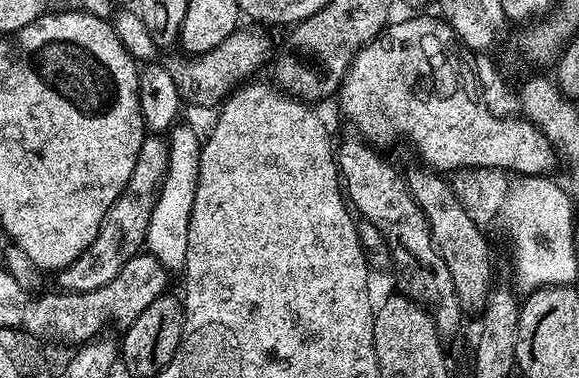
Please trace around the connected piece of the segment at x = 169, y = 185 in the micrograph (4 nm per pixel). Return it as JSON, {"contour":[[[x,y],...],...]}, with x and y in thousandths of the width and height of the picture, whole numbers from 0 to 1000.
{"contour":[[[309,323],[294,341],[287,362],[290,397],[290,455],[282,489],[273,500],[273,519],[257,582],[250,656],[268,677],[290,722],[314,722],[323,704],[326,661],[326,577],[333,556],[337,484],[344,468],[344,394],[347,376],[328,333]]]}

